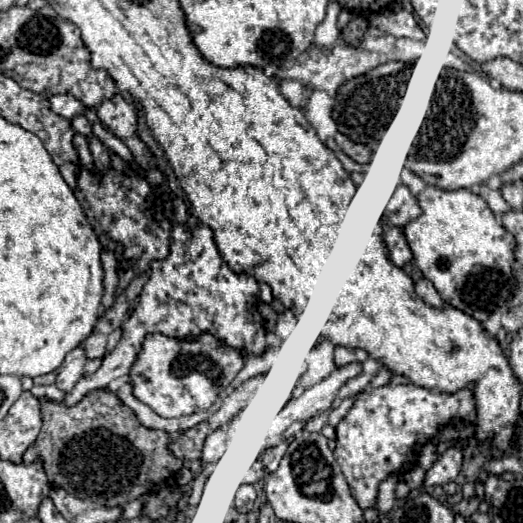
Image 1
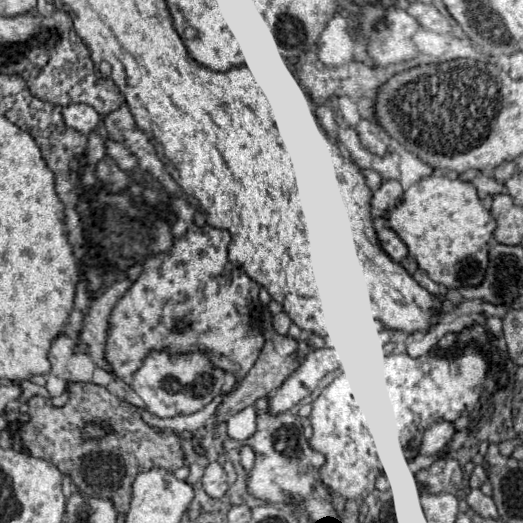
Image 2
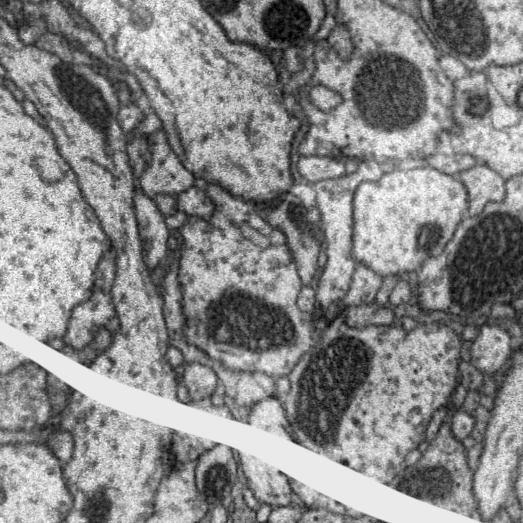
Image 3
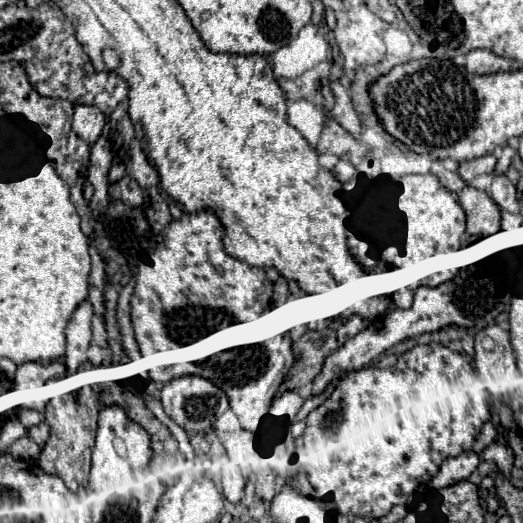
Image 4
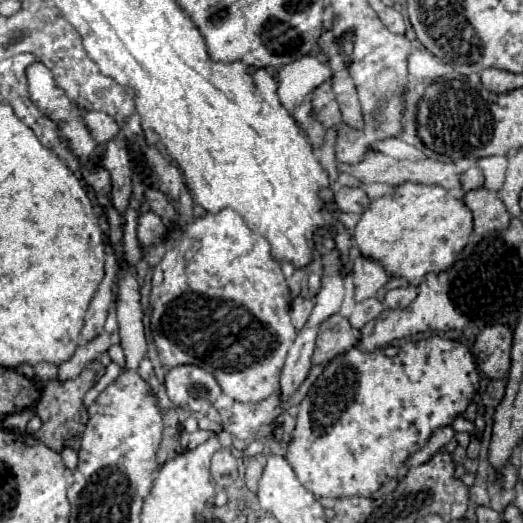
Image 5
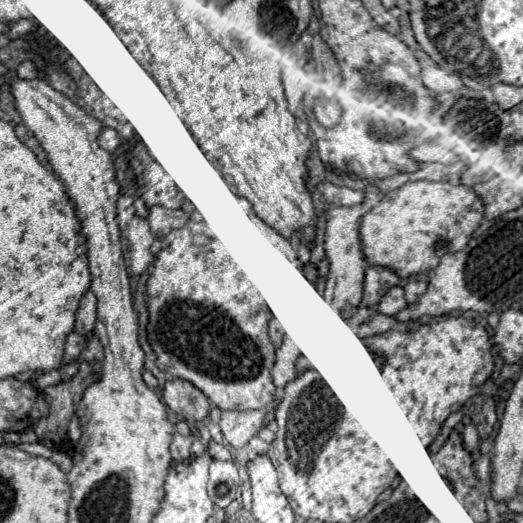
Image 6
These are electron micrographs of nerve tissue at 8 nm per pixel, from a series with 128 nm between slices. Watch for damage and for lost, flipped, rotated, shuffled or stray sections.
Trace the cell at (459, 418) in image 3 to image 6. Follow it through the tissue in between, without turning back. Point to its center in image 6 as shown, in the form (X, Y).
(470, 437)

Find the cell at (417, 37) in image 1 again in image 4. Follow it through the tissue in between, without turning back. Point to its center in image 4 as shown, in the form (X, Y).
(378, 4)

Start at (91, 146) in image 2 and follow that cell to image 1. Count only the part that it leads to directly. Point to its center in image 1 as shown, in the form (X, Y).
(79, 123)

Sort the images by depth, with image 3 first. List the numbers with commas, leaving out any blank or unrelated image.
3, 6, 5, 4, 2, 1

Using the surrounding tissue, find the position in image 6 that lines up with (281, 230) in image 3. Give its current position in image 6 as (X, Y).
(286, 239)

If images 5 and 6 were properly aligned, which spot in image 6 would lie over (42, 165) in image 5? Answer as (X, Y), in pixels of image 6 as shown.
(41, 183)

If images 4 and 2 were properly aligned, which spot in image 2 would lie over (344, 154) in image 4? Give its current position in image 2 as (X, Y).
(366, 161)

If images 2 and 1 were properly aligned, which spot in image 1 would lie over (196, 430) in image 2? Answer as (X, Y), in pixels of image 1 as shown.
(204, 425)

